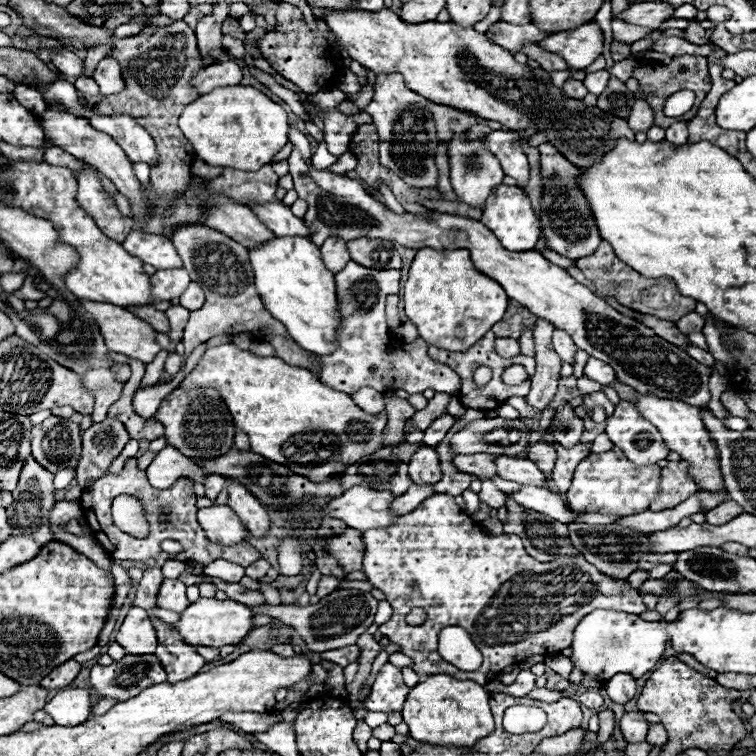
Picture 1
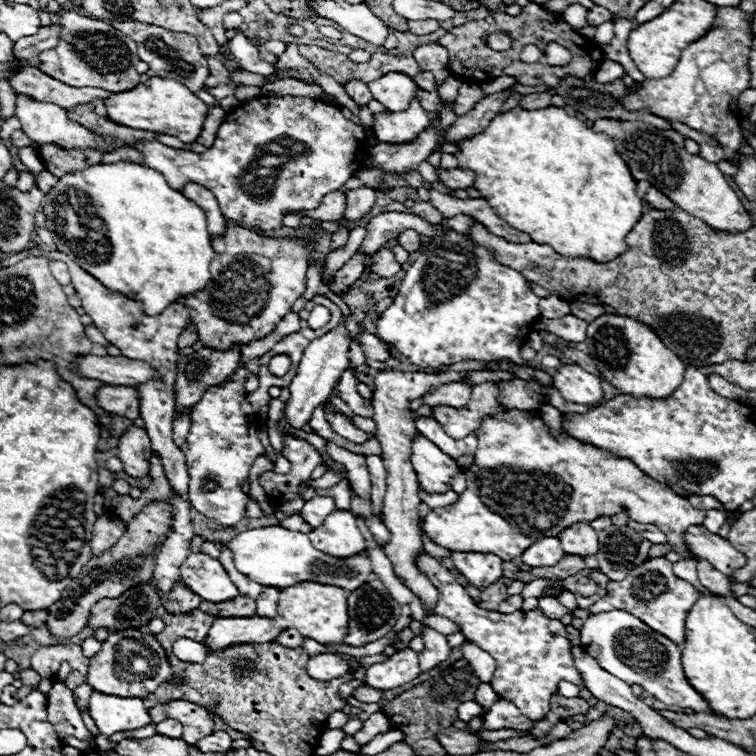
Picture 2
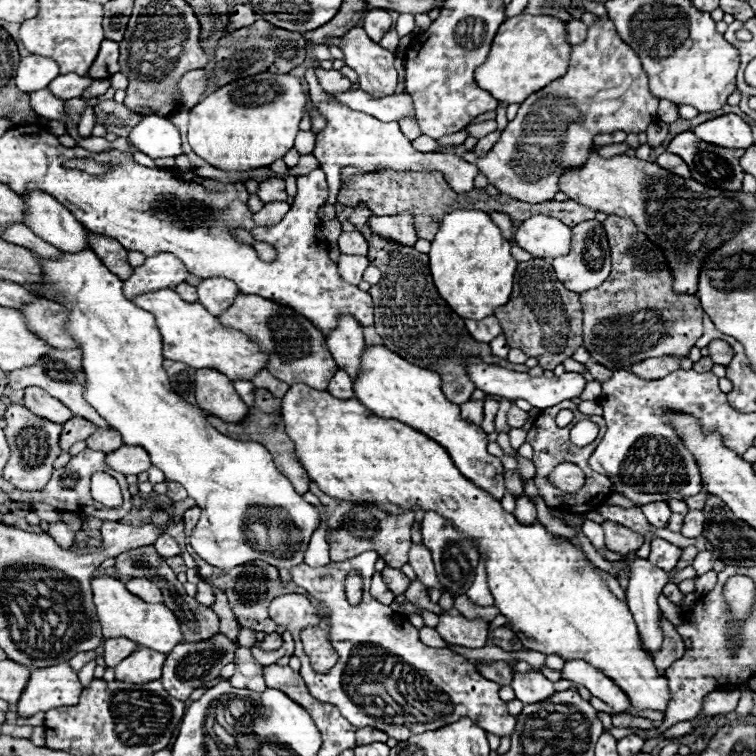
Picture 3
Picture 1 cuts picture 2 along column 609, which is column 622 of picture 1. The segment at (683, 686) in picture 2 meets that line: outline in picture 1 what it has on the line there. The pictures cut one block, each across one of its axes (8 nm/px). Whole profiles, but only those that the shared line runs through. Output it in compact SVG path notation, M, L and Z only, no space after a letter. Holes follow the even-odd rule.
M594 610L574 630L570 660L574 668L580 668L586 676L594 676L602 684L618 672L630 672L638 680L656 666L668 640L668 622L646 622L636 614L618 610Z

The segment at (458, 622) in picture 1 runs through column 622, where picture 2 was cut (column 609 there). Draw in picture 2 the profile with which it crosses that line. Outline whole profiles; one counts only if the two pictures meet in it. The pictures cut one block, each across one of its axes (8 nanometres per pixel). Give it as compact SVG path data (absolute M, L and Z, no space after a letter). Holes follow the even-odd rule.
M652 558L646 560L646 564L634 568L634 572L626 576L626 580L620 582L610 580L606 594L598 602L594 602L588 610L592 614L600 614L600 612L610 612L614 608L624 608L626 612L638 616L644 624L648 624L650 628L654 628L658 634L666 636L674 644L682 644L686 632L686 614L690 612L690 608L698 598L700 592L690 582L674 576L672 562L668 562L666 558Z

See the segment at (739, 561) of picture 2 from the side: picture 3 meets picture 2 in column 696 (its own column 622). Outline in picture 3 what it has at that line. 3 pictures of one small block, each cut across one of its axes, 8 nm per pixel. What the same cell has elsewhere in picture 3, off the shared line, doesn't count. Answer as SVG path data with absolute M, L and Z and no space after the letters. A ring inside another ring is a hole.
M608 520L602 524L602 528L606 532L608 550L612 550L620 556L628 556L630 552L636 552L644 544L644 536L638 536L636 532L622 528L622 524L610 524L610 520Z

